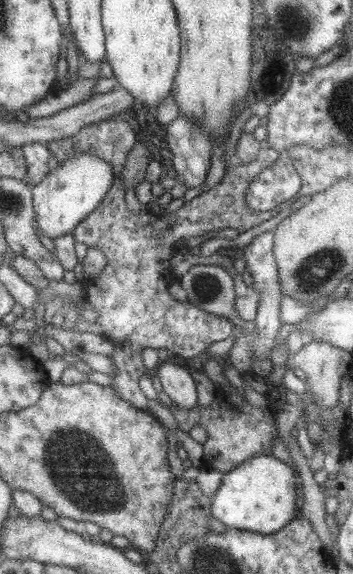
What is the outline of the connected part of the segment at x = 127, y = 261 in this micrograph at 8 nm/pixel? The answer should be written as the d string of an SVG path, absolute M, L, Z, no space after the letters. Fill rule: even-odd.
M262 145L257 156L250 163L234 162L225 169L224 175L217 185L205 193L197 195L191 201L183 203L175 211L163 214L158 218L151 218L147 210L143 209L138 213L129 212L123 199L122 182L120 178L115 178L101 202L72 230L74 242L81 242L85 249L97 249L106 258L106 263L101 272L94 275L93 280L88 280L89 286L83 286L85 302L89 303L93 311L97 313L95 323L102 329L102 338L106 338L113 345L110 358L115 370L113 370L113 374L108 374L111 378L110 387L119 398L126 400L135 408L146 410L152 406L138 387L139 380L145 376L145 368L141 364L143 350L165 349L168 354L173 352L183 359L191 359L204 352L213 342L220 342L231 336L235 327L229 320L200 310L188 301L178 302L171 297L167 287L171 283L171 279L174 278L174 274L169 270L168 260L176 252L175 242L180 238L201 236L204 233L217 231L221 228L234 228L240 233L269 219L274 211L261 212L249 208L245 200L245 191L251 180L262 171L262 168L271 166L277 157L278 152L276 150Z

